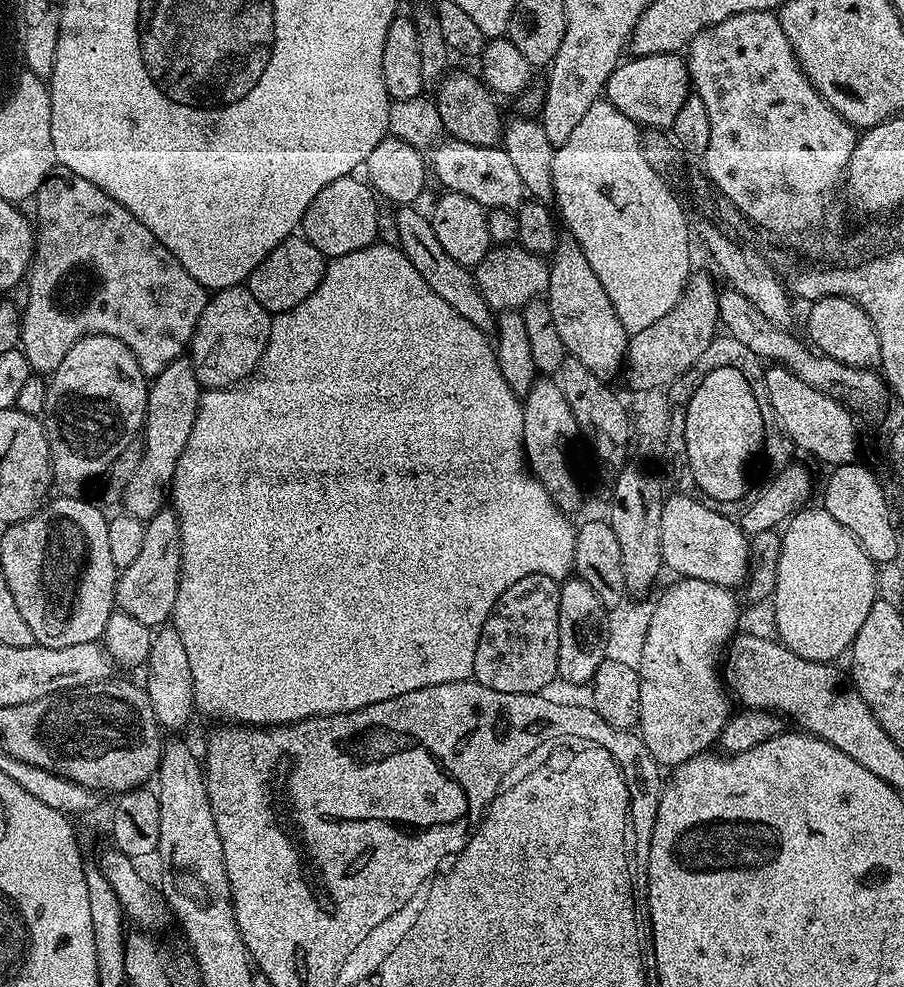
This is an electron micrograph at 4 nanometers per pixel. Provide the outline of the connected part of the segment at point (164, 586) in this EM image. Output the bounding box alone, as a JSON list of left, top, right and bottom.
[116,510,180,628]

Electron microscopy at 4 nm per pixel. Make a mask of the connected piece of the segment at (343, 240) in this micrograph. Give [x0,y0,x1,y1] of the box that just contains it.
[302,175,378,258]

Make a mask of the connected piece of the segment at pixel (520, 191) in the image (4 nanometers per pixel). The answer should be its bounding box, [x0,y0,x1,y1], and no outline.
[430,138,526,210]

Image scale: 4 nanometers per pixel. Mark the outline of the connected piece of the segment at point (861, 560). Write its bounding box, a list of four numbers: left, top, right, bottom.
[770,506,878,662]

